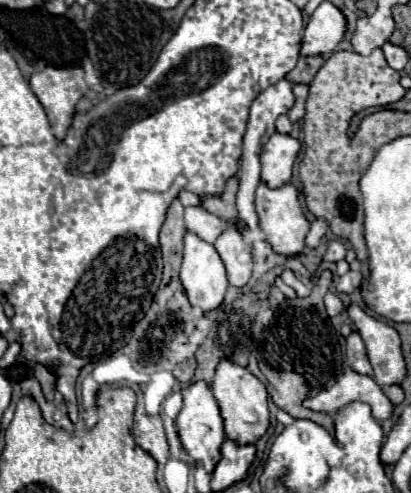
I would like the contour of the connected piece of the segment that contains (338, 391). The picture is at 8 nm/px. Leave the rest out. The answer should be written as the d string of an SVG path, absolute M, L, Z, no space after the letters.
M346 369L334 387L320 391L312 399L306 399L304 407L314 411L324 411L324 413L336 413L342 405L352 401L368 403L372 407L372 417L376 421L388 419L394 411L394 405L382 393L380 385L370 375L364 377L352 369Z

